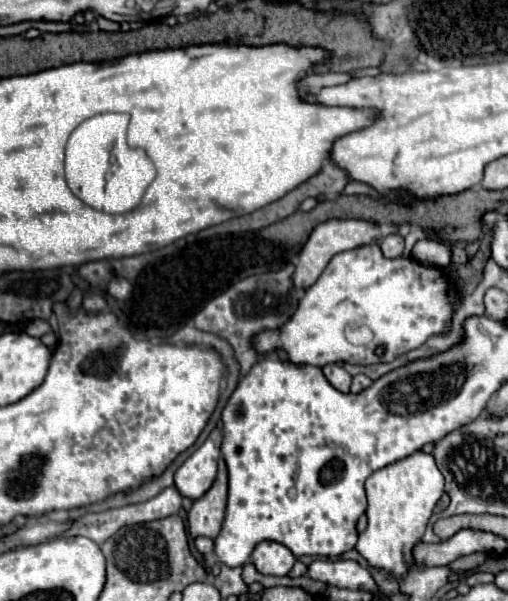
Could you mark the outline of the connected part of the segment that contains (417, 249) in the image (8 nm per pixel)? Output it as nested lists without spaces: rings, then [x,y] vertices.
[[[430,237],[426,241],[418,241],[412,249],[412,257],[418,263],[428,265],[428,267],[444,269],[444,267],[450,265],[450,249],[434,237]]]

